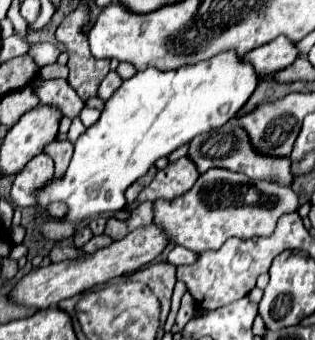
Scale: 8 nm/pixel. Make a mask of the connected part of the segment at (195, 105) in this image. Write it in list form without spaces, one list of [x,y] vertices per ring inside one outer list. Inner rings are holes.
[[[234,51],[218,53],[212,59],[192,63],[180,69],[172,71],[160,71],[160,69],[146,69],[138,71],[134,77],[126,79],[120,89],[114,91],[114,95],[104,103],[104,109],[100,113],[100,119],[90,125],[74,143],[74,155],[72,161],[62,177],[52,177],[46,187],[40,191],[34,191],[36,195],[36,227],[40,229],[42,239],[50,243],[60,243],[64,239],[70,239],[80,225],[80,221],[88,221],[92,215],[100,213],[112,213],[120,211],[126,205],[124,191],[142,175],[148,173],[148,169],[160,159],[168,157],[172,151],[188,143],[200,133],[206,133],[210,129],[222,127],[228,119],[232,119],[242,105],[250,99],[252,91],[258,85],[258,75],[250,63],[242,63],[242,59]],[[62,201],[68,207],[68,213],[64,217],[50,217],[48,205]]]

